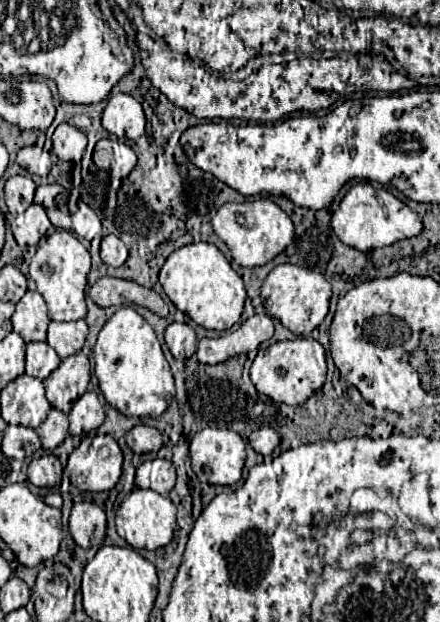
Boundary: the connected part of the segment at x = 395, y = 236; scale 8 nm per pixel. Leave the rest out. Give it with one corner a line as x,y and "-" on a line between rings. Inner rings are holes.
357,183
349,189
349,193
343,197
339,209
331,217
331,225
335,235
349,247
355,247
359,251
371,251
377,247
393,245
401,239
415,237
423,231
421,217
409,209
405,203
401,203
397,197
393,197
387,189
371,187
369,183

